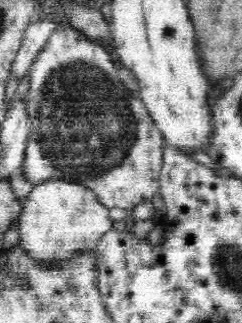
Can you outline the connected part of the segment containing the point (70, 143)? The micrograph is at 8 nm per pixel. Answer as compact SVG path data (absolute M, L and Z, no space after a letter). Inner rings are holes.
M55 22L28 71L30 85L22 103L25 104L29 126L21 169L23 177L35 186L51 181L77 184L89 189L108 211L119 208L131 212L136 205L150 201L158 193L166 145L141 98L132 95L120 80L119 70L109 54L111 50L110 43L89 37L80 28Z

